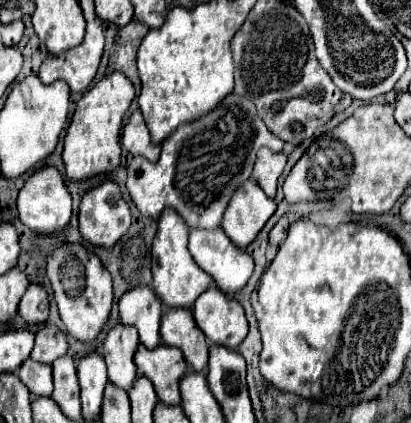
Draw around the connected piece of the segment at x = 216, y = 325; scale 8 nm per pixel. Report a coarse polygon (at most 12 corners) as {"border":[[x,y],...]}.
{"border":[[208,288],[194,320],[212,344],[238,348],[248,334],[244,308]]}

